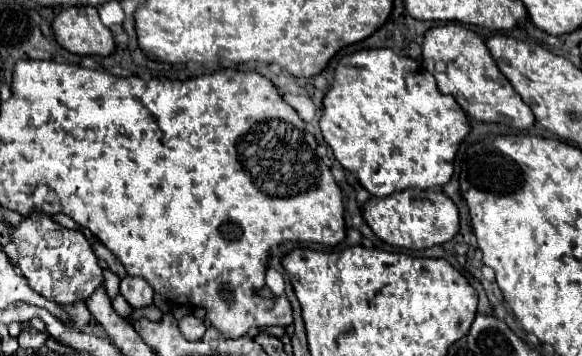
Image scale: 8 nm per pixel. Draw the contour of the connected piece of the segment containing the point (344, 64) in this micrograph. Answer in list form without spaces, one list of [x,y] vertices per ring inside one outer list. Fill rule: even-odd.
[[[370,48],[370,50],[358,50],[354,54],[346,54],[338,60],[336,64],[336,74],[334,74],[334,84],[328,88],[328,92],[324,94],[324,100],[322,100],[322,116],[320,116],[320,130],[322,130],[322,136],[326,140],[326,144],[332,148],[336,160],[350,172],[356,174],[358,182],[372,194],[372,196],[388,196],[392,192],[398,192],[402,188],[420,188],[420,190],[428,190],[428,188],[442,188],[450,178],[452,178],[452,162],[454,162],[454,156],[458,152],[458,146],[460,142],[466,138],[466,134],[470,132],[470,126],[466,122],[466,114],[462,114],[462,108],[454,102],[454,98],[446,96],[446,94],[440,94],[438,92],[438,86],[436,86],[436,80],[434,76],[424,68],[420,66],[418,62],[414,62],[412,58],[408,56],[398,56],[396,52],[392,52],[390,48]]]

